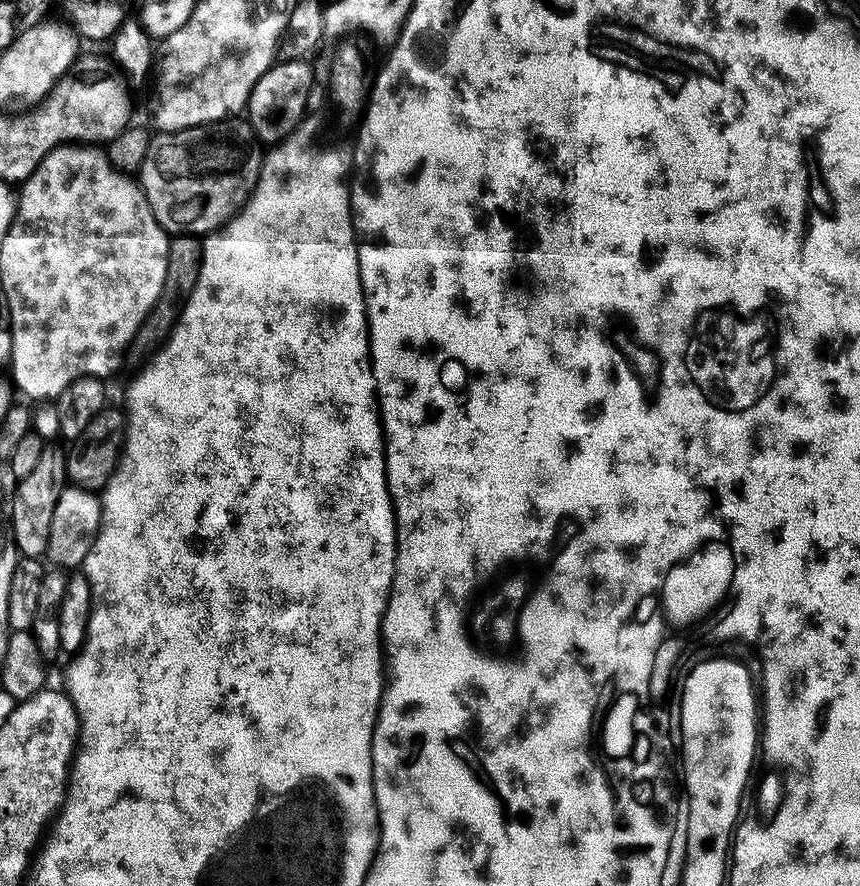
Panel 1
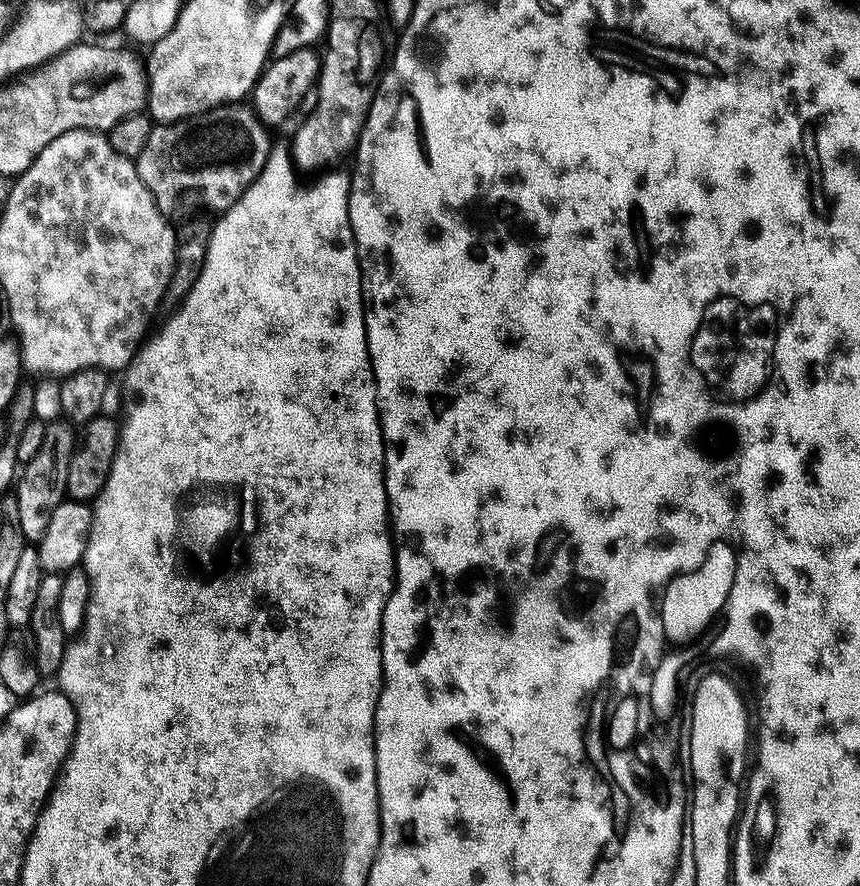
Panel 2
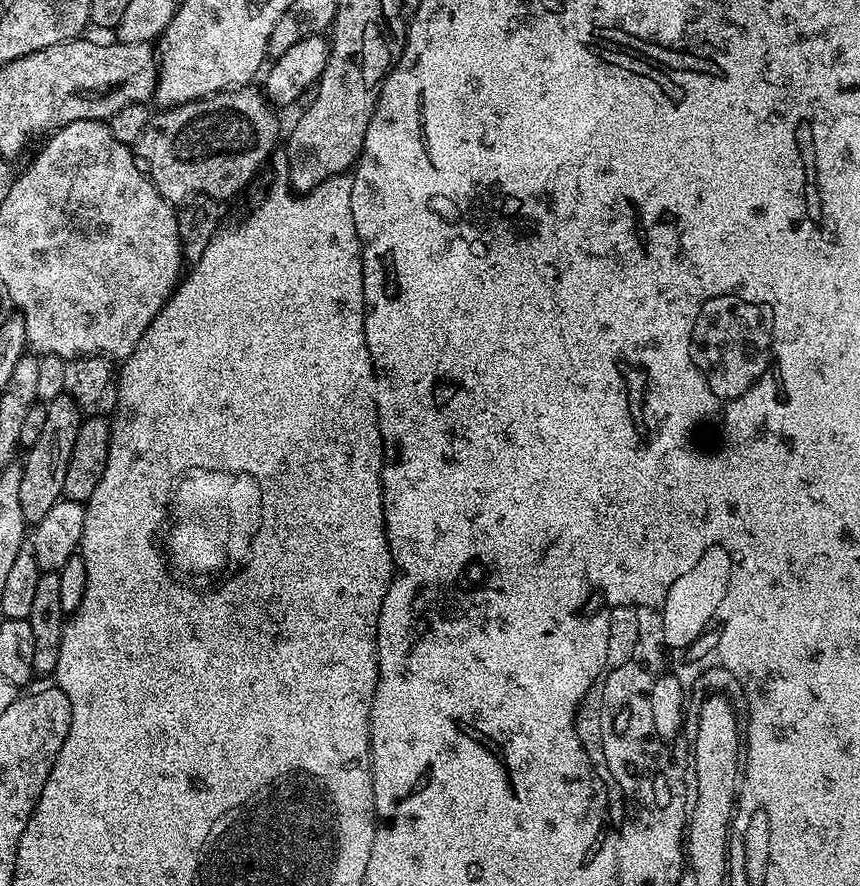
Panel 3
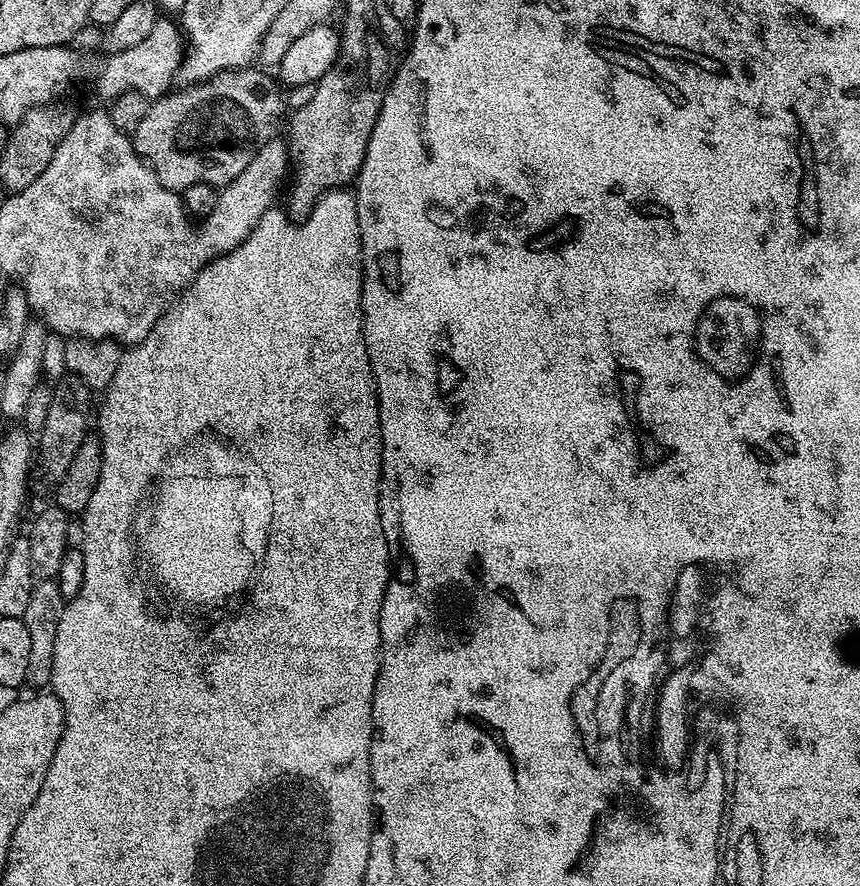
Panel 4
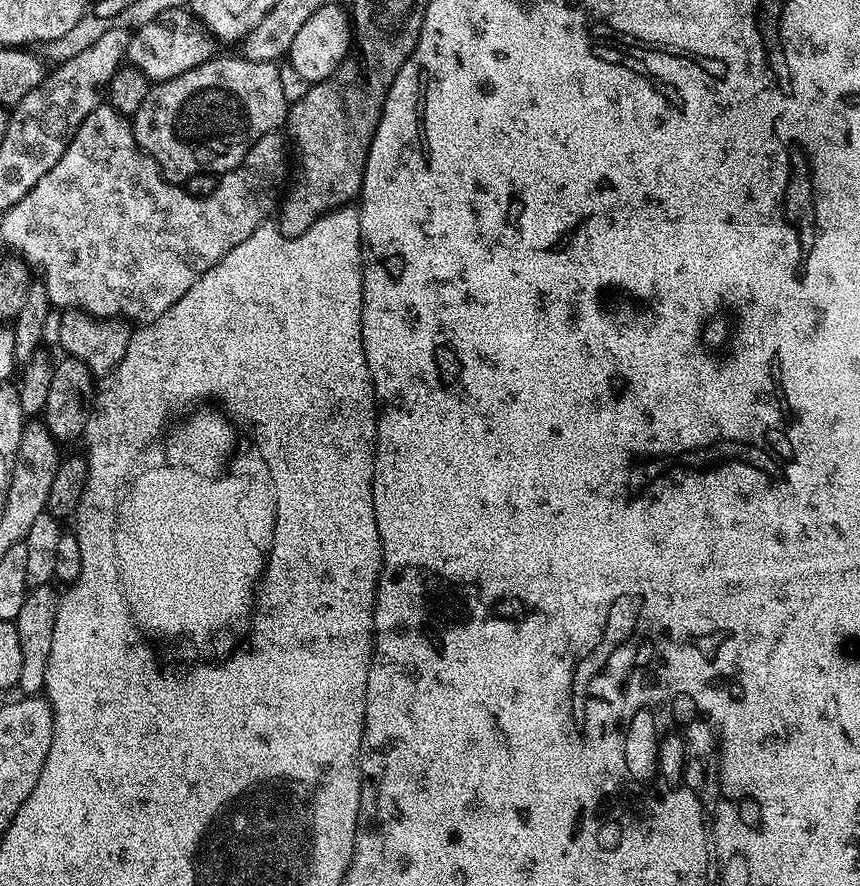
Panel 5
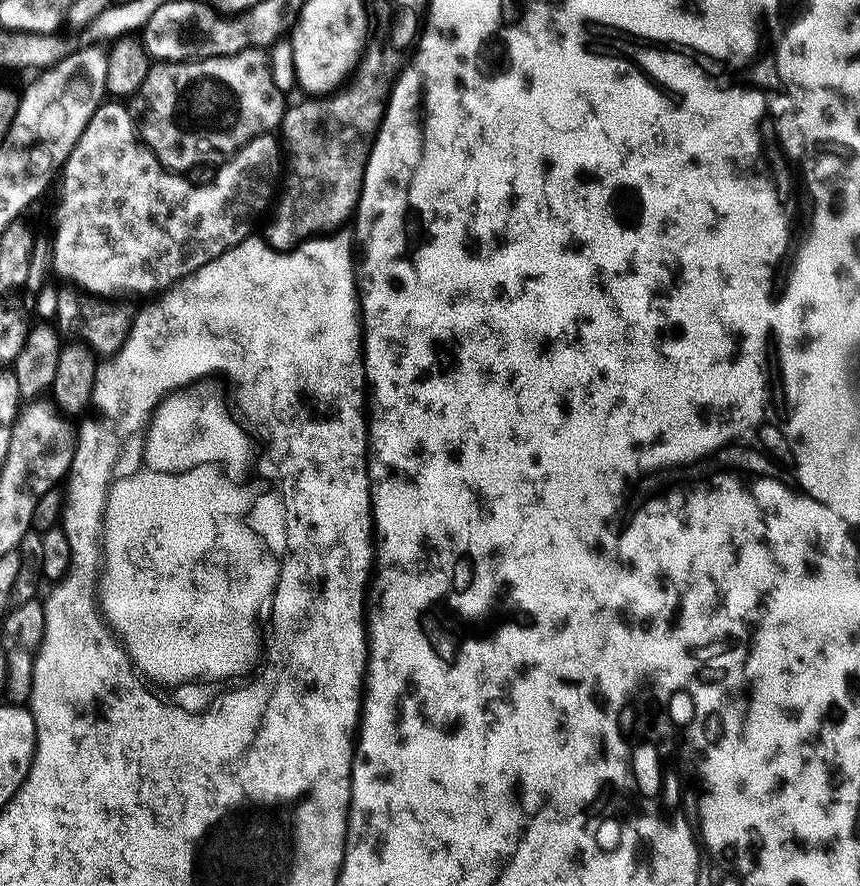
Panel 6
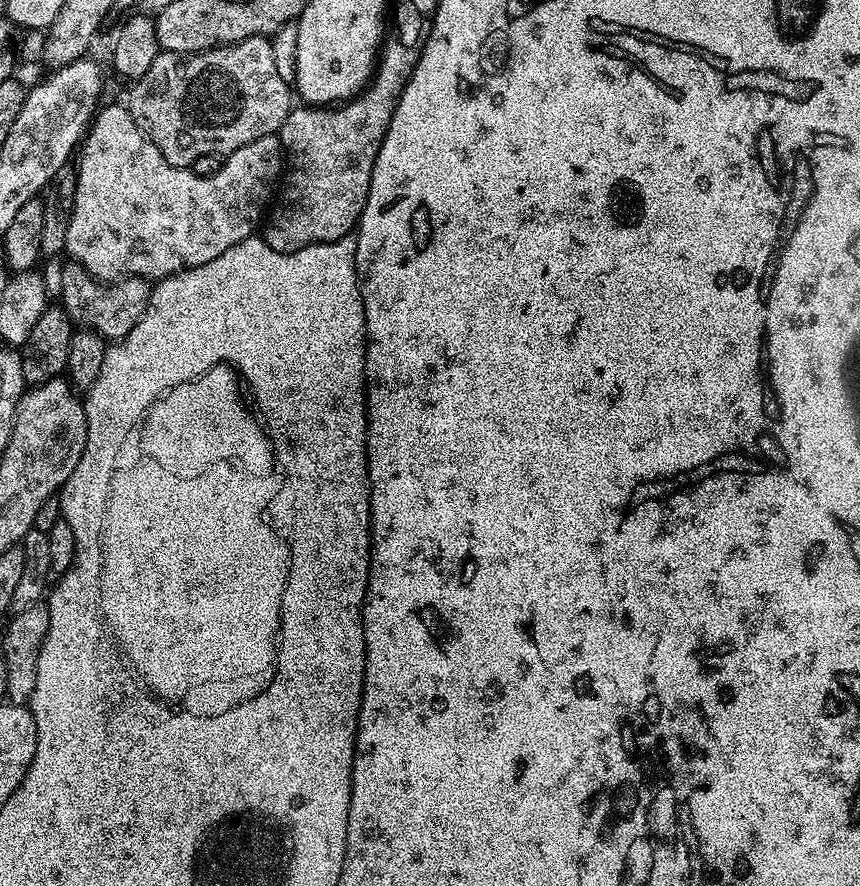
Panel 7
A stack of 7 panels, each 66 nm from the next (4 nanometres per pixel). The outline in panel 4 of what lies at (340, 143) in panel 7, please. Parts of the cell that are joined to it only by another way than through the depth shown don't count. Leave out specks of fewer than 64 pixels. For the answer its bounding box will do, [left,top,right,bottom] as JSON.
[286,72,377,218]

